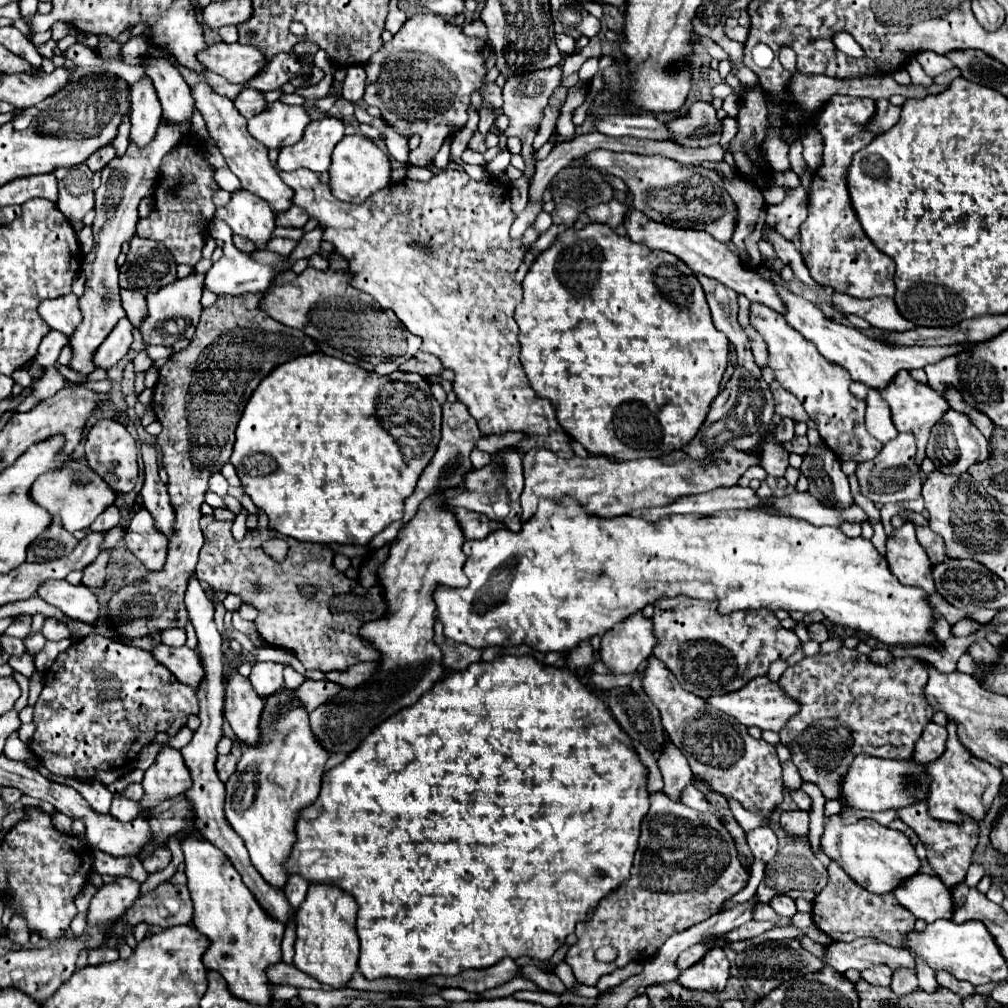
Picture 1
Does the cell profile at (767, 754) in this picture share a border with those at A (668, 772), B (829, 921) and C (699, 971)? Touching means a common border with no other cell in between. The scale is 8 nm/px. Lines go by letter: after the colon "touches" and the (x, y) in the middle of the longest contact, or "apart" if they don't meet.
A: touches (684, 756)
B: apart
C: apart

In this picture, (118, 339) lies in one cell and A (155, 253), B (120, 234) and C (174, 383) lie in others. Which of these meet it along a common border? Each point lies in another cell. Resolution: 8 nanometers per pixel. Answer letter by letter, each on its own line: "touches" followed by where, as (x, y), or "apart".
A: apart
B: touches (104, 340)
C: apart

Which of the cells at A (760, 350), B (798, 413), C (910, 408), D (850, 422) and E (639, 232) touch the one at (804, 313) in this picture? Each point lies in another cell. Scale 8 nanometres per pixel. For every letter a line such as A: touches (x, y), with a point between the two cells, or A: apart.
A: apart
B: apart
C: touches (893, 378)
D: touches (817, 348)
E: touches (781, 298)

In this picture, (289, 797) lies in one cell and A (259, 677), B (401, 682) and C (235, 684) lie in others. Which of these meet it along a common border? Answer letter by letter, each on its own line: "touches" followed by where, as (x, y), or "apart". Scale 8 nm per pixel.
A: touches (273, 692)
B: touches (314, 737)
C: touches (259, 729)

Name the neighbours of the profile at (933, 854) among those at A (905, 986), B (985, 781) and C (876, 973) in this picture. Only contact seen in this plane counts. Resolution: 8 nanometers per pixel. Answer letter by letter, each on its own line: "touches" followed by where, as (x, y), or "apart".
A: apart
B: touches (947, 821)
C: apart

